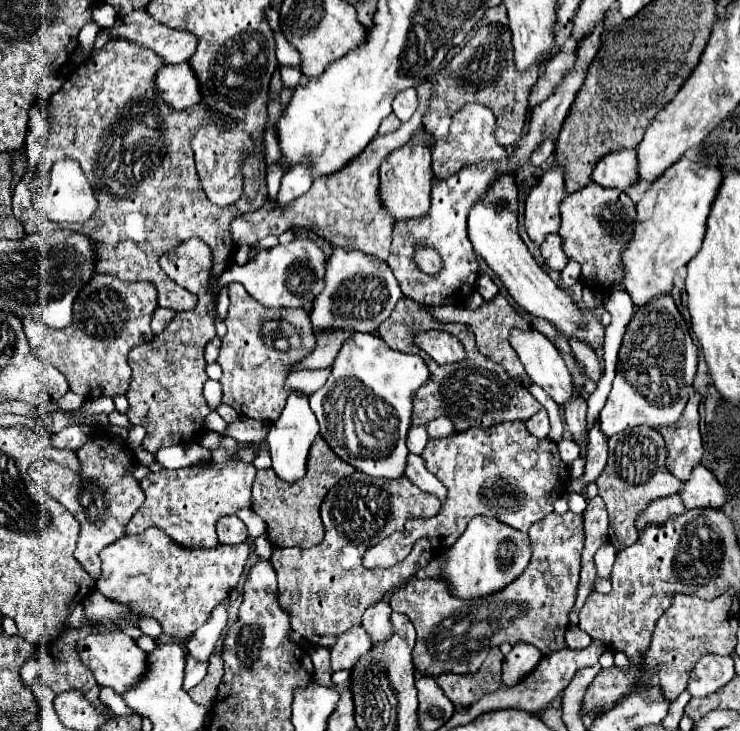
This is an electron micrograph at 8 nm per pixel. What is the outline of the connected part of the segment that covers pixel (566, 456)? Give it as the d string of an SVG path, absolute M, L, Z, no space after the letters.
M563 437L563 439L559 441L559 455L561 455L563 463L569 465L571 461L575 461L575 459L579 457L579 453L581 453L581 449L579 449L579 445L577 445L573 439Z

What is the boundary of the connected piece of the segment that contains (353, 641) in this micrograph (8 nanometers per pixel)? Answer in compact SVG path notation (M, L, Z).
M361 625L347 629L331 647L331 671L351 669L351 665L355 665L355 661L367 653L367 649L371 649L369 633Z

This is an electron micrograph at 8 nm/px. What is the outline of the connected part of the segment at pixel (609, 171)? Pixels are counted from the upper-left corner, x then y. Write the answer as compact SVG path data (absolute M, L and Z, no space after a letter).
M619 149L599 159L591 173L591 181L601 187L617 187L623 191L625 187L635 185L635 173L635 149Z

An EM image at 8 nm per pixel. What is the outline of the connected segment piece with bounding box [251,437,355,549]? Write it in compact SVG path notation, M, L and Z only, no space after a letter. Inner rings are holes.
M317 437L311 453L309 453L309 461L307 461L307 477L303 477L303 481L299 481L299 485L283 485L283 481L279 481L279 477L275 477L273 469L265 469L265 471L257 471L255 483L253 483L253 497L251 497L251 509L255 503L255 513L265 521L267 525L267 537L275 547L313 547L319 545L323 541L323 523L319 517L319 505L323 501L323 497L327 495L327 491L343 477L355 473L355 469L345 463L339 455L335 455L331 451L331 447Z

